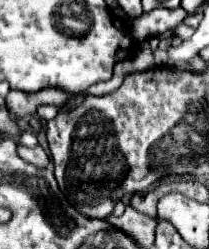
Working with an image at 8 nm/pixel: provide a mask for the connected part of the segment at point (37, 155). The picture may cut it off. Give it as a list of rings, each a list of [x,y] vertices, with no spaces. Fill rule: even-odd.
[[[17,141],[17,153],[19,153],[25,161],[29,161],[31,165],[37,165],[37,167],[47,167],[47,163],[49,163],[49,157],[47,157],[47,153],[43,151],[43,147],[33,147],[33,149],[29,149],[29,147],[25,147],[25,145],[21,145],[21,143]]]

